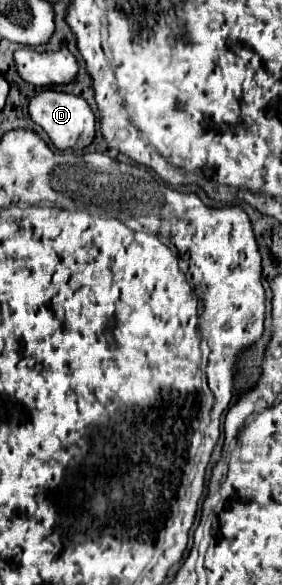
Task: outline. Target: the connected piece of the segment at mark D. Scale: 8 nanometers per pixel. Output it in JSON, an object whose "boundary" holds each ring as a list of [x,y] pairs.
{"boundary":[[[44,90],[30,100],[30,116],[36,124],[44,128],[58,150],[82,150],[94,142],[96,136],[96,118],[88,106],[88,102],[80,96],[72,96],[66,92]]]}

